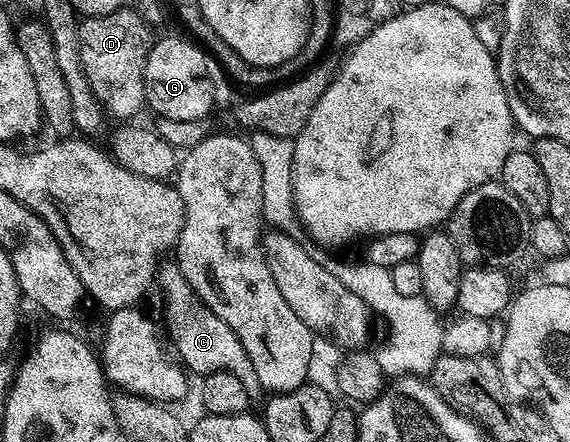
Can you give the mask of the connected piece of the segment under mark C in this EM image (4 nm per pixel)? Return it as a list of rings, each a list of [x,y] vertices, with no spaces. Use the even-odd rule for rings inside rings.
[[[165,262],[159,268],[158,287],[159,283],[164,290],[164,327],[176,346],[175,358],[190,371],[192,367],[193,376],[196,374],[197,377],[203,377],[215,371],[231,373],[246,389],[249,401],[256,401],[262,395],[258,373],[250,362],[250,357],[246,357],[246,349],[242,349],[242,341],[238,341],[234,329],[230,329],[230,325],[226,325],[226,321],[218,317],[218,313],[207,307],[198,297],[198,293],[194,293],[194,289],[190,289],[190,283],[186,281],[186,277],[182,277],[175,262]]]

